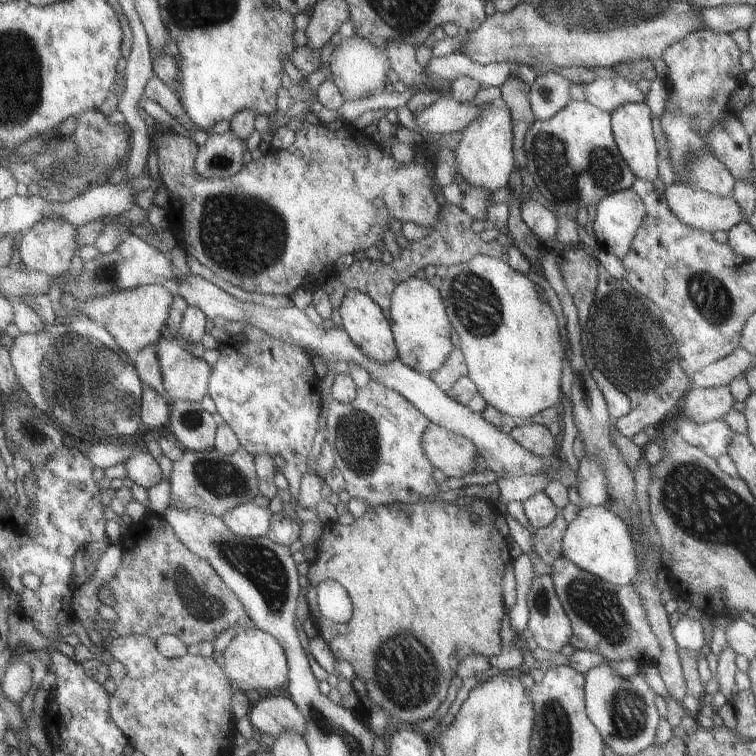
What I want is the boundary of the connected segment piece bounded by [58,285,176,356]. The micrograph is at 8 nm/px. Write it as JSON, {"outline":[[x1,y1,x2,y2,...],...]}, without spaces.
{"outline":[[140,286,132,290,121,290,108,294,104,298,78,298,74,294,63,294,58,322,69,322,76,317,84,317,104,325,118,344,133,356,142,352,146,346,159,342,164,330,171,320,172,306,175,305,176,294,166,286]]}

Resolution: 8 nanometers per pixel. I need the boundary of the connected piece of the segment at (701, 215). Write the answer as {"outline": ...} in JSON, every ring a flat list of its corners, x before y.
{"outline":[[676,182,664,190,664,196,666,197,666,202,668,202,670,212,674,212,680,222,684,222,686,226,710,232,710,234,717,231,729,231,740,221,744,221,744,212,740,208,740,204,733,198,718,196,717,194]]}

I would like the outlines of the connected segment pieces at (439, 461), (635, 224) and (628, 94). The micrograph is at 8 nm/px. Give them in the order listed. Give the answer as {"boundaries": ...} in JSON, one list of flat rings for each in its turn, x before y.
{"boundaries":[[[434,423,424,436,424,450,436,468,458,478,476,472,475,456,481,455,472,439]],[[632,188,609,194,592,211,594,237,599,248,622,260,624,255,630,252,632,239,636,231,643,225,644,218,646,218,644,202]],[[614,76,596,77,593,82,583,86,584,100,612,114,623,104,645,102,647,96,636,82]]]}

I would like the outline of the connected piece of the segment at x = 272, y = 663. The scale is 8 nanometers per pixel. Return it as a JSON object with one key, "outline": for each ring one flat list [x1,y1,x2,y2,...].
{"outline":[[260,627,238,632,223,654,224,660,221,665,234,688,233,706,238,719,244,718,252,710,253,704,249,697,245,696,248,691,265,690,272,694,282,693,290,682,291,667,285,646,282,646,280,640,273,634]]}

